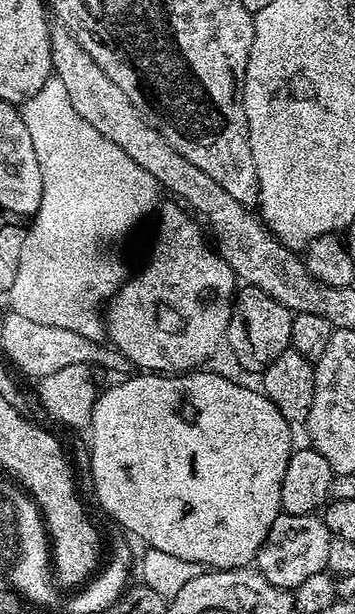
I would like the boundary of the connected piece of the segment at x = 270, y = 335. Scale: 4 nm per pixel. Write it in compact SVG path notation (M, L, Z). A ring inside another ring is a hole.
M242 286L234 295L234 307L232 316L228 320L225 345L230 345L234 358L246 370L251 370L254 376L261 375L263 370L276 360L285 350L290 349L290 337L292 336L292 320L294 315L284 304L276 304L272 296L260 292L260 288Z

